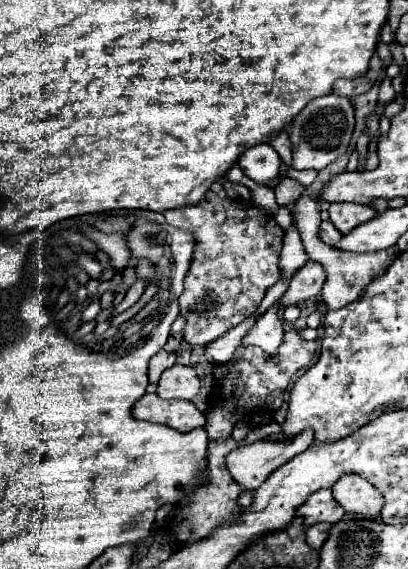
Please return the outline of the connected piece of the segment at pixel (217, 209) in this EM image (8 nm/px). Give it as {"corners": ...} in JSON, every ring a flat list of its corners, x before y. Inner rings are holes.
{"corners":[[218,180,198,204,164,212,170,226,194,236,194,258,178,300,180,316,186,318,184,340,188,344,206,346,238,326,246,316,256,312,266,290,282,276,278,258,284,230,272,214,262,214,262,210,250,202,232,200,222,186,224,184],[198,292,206,294,200,304]]}

